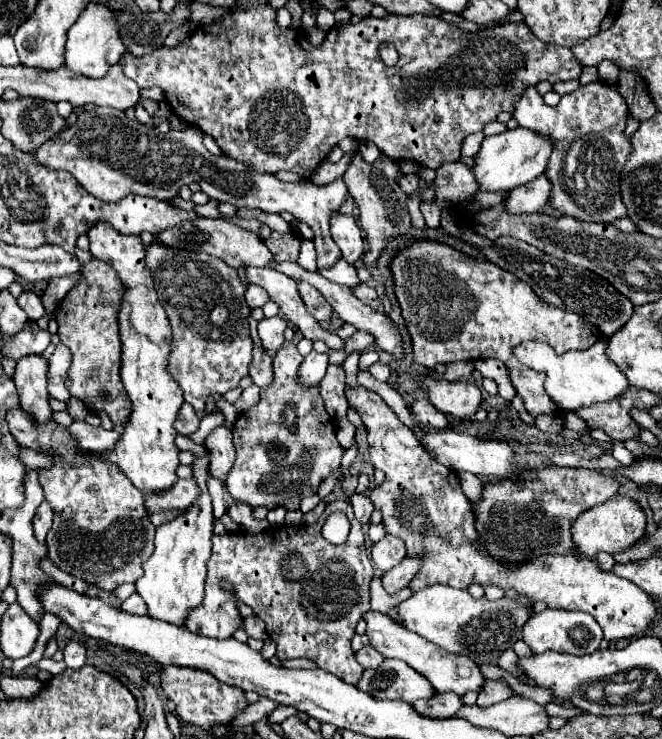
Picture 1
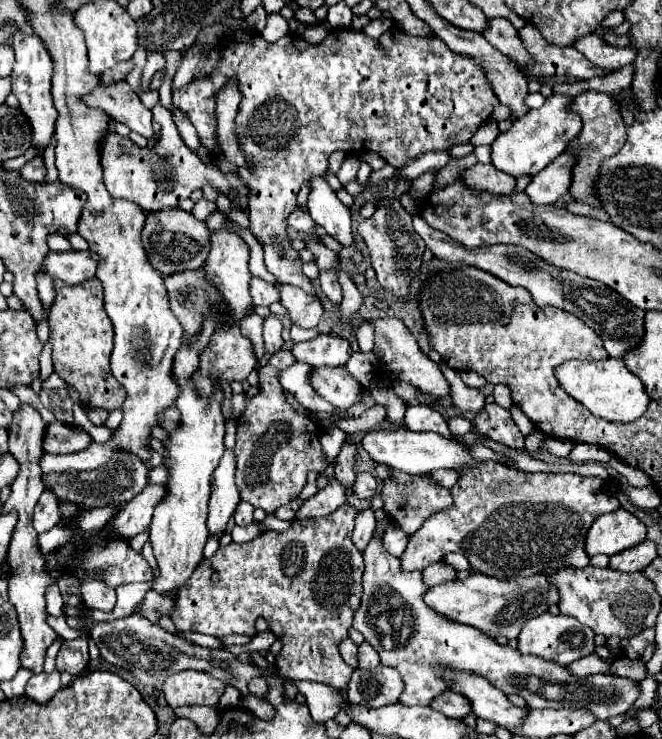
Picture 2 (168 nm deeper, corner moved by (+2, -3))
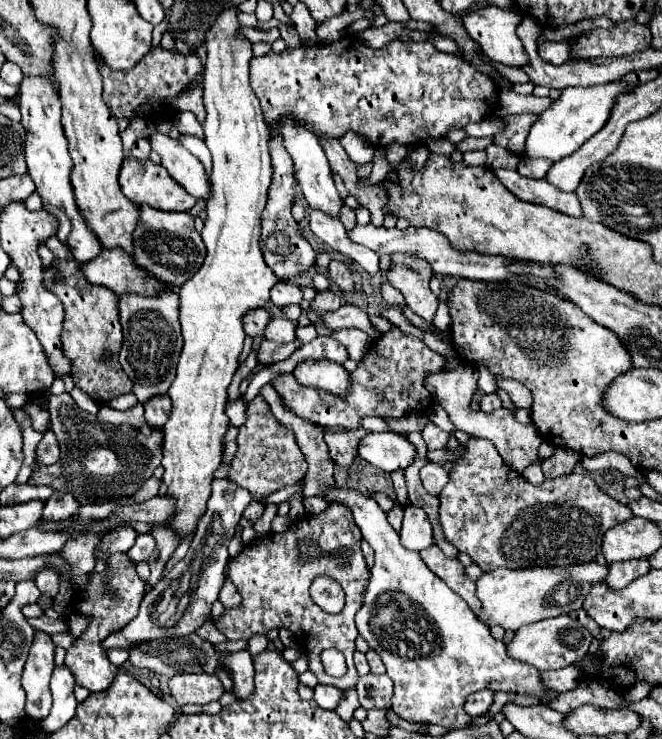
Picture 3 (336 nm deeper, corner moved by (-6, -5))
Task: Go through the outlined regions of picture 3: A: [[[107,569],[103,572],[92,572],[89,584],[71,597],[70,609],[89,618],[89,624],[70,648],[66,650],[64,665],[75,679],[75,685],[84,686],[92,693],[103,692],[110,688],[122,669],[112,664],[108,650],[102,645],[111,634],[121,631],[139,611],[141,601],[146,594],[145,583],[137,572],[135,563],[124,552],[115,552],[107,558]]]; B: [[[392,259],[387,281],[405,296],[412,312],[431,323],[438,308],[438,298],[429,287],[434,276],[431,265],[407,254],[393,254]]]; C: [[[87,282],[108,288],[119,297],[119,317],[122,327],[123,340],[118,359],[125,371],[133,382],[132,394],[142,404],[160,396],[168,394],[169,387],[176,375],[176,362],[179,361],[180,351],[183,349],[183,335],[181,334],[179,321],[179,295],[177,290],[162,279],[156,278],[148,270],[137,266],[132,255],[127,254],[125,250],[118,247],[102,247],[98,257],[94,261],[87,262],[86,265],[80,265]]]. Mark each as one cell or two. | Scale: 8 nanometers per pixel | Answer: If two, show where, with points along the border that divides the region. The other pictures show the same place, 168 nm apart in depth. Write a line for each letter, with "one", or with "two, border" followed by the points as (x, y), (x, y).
A: one
B: one
C: two, border (173, 290), (166, 290), (159, 296), (140, 296), (135, 293), (123, 293), (119, 297)

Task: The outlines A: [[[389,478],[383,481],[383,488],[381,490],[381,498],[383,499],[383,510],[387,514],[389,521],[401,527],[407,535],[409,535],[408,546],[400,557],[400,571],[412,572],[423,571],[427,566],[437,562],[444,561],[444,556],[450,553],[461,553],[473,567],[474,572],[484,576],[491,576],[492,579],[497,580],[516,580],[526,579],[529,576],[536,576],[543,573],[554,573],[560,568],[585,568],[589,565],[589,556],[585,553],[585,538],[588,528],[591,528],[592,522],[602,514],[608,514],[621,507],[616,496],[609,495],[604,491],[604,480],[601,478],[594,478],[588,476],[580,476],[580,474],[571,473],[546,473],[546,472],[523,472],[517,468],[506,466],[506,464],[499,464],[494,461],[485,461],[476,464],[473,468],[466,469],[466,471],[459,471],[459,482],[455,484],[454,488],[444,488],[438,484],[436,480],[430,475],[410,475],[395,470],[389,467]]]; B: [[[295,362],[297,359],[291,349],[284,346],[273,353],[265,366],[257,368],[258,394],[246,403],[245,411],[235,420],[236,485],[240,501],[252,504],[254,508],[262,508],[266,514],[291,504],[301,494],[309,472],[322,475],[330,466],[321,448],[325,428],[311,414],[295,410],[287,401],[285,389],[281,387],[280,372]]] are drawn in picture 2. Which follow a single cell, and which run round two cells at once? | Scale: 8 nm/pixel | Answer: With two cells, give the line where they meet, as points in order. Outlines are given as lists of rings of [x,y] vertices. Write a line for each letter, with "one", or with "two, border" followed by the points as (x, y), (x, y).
A: two, border (450, 488), (452, 505), (444, 511), (436, 511), (410, 536)
B: one

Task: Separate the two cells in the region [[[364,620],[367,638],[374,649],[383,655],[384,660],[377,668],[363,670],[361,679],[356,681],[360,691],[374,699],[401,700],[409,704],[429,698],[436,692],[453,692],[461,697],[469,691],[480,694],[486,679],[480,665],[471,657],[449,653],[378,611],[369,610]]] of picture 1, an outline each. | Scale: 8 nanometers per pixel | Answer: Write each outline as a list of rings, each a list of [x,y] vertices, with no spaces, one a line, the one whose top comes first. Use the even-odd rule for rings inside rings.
[[[369,610],[365,614],[364,620],[366,621],[367,638],[374,649],[377,649],[384,658],[403,661],[415,669],[417,673],[429,680],[436,692],[453,692],[461,697],[469,691],[480,694],[486,679],[479,668],[480,665],[471,657],[449,653],[446,649],[426,641],[421,635],[413,633],[405,626],[398,625],[396,621],[392,621],[387,615],[378,611]]]
[[[384,658],[377,668],[364,669],[357,689],[374,699],[401,700],[413,704],[436,693],[429,680],[403,661]]]

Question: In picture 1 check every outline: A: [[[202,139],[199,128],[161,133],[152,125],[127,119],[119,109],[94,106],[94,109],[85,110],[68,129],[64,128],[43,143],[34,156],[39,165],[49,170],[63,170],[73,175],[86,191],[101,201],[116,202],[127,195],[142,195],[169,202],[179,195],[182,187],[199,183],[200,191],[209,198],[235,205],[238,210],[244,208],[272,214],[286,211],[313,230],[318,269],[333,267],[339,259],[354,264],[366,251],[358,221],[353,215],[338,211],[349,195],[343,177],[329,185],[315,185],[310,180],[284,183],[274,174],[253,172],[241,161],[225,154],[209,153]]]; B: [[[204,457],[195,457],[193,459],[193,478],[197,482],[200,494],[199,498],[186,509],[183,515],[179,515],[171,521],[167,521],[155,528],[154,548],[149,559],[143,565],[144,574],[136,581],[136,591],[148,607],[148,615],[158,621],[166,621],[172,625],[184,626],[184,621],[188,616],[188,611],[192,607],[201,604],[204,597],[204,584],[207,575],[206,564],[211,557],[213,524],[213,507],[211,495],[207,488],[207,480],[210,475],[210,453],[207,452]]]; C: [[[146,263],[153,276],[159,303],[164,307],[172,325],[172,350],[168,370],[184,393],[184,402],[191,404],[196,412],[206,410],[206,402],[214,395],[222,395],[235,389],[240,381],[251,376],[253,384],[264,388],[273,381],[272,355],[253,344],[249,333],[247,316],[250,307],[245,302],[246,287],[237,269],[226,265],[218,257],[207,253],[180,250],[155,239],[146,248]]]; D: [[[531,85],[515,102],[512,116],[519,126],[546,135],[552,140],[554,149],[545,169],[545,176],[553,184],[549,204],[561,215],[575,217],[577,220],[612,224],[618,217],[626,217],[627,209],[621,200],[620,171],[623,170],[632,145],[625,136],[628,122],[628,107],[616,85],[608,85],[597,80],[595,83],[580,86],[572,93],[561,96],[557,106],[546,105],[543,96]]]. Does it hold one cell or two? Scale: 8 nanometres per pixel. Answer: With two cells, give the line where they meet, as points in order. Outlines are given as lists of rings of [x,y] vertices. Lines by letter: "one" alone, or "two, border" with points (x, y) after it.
A: two, border (337, 210), (334, 209), (330, 213), (328, 226), (330, 236), (342, 258)
B: one
C: two, border (255, 345), (251, 349), (251, 360), (247, 367), (248, 375)
D: one

